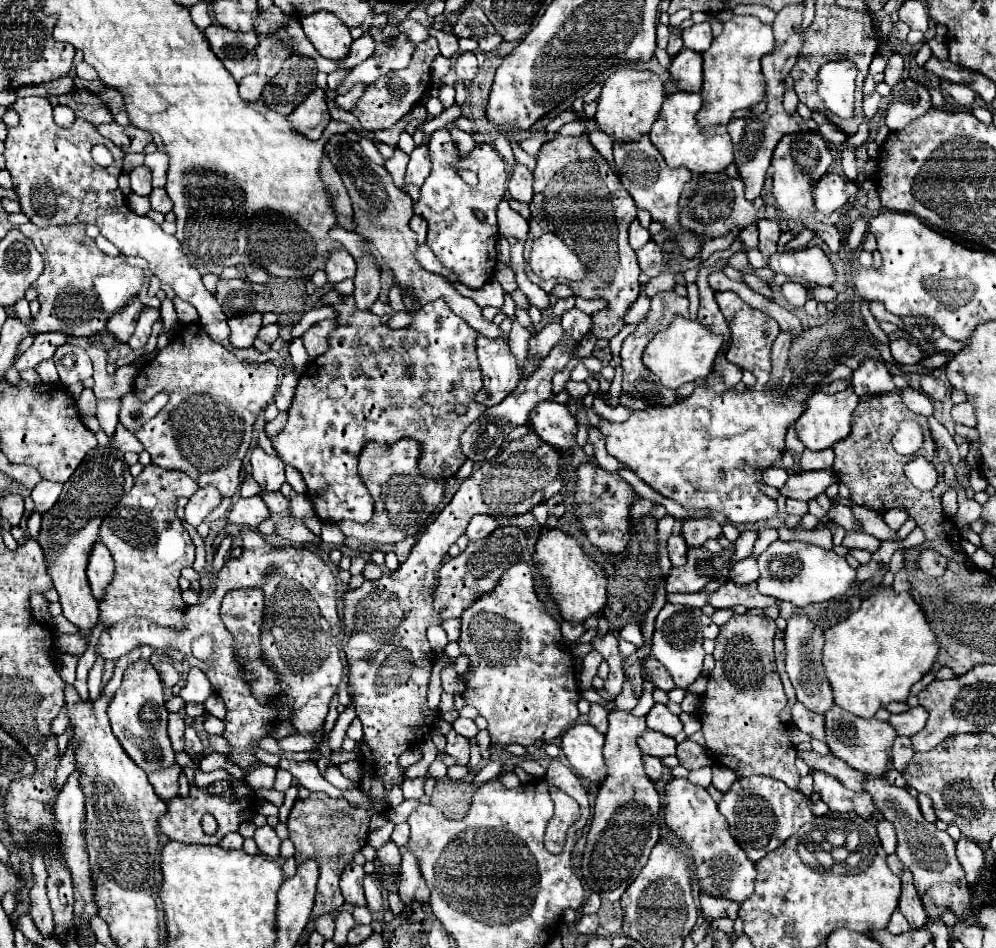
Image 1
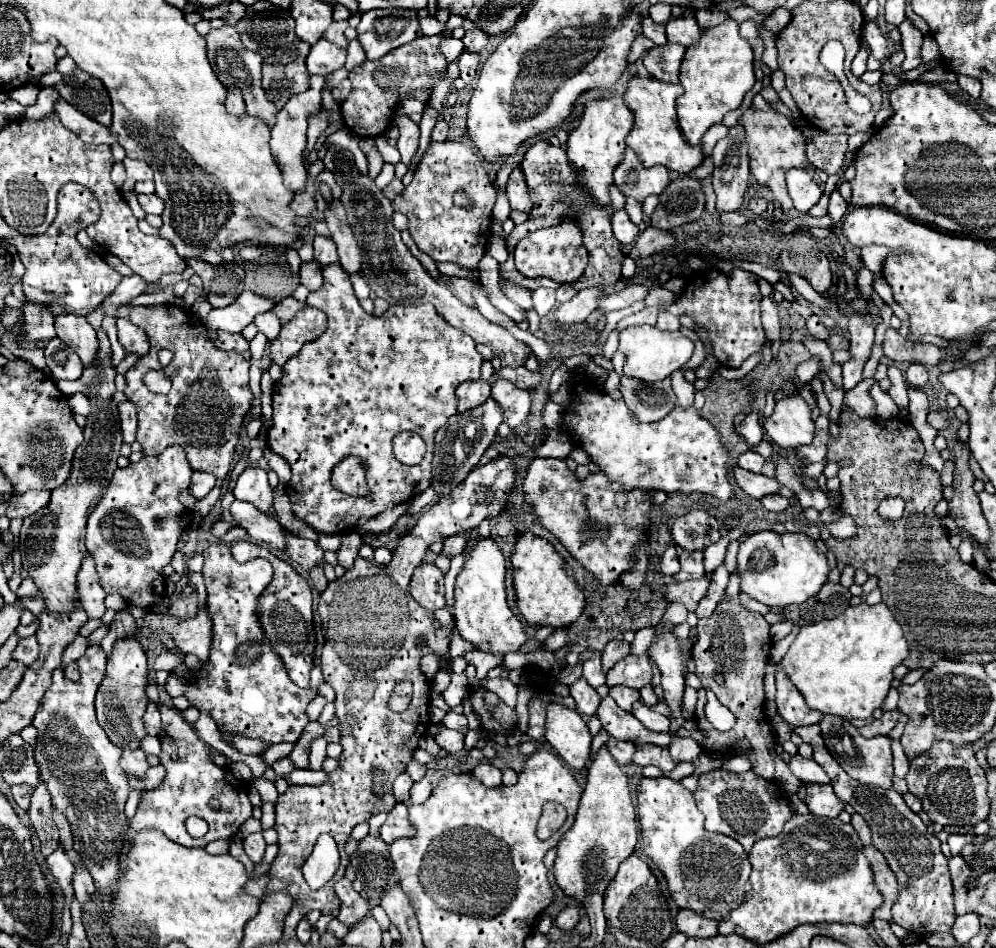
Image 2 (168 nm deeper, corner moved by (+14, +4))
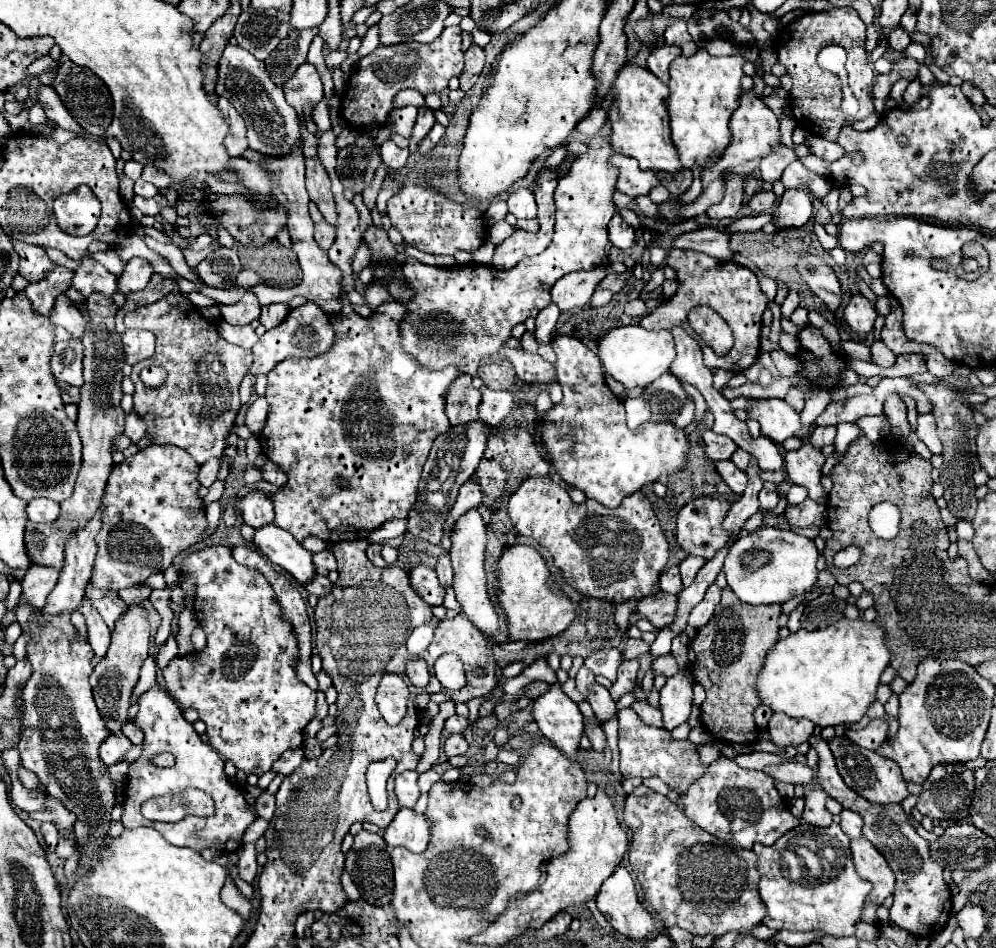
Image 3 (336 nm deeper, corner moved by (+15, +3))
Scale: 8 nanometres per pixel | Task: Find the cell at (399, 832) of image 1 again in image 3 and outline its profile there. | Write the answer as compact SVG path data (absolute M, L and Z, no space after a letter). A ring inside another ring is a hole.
M403 807L385 829L383 839L387 845L401 845L413 853L423 853L431 841L431 821L427 815Z

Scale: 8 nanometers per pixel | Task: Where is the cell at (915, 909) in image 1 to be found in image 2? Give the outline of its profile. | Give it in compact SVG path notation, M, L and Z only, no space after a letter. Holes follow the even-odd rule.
M866 846L864 848L872 870L874 870L874 878L876 878L876 886L884 896L884 904L874 912L874 918L882 918L886 922L892 922L892 906L898 900L898 880L894 876L894 872L890 870L890 866L886 864L882 852L874 846Z

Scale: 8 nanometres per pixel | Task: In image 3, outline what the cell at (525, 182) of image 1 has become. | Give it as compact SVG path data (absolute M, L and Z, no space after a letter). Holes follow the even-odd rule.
M517 189L507 199L509 213L513 213L517 219L535 219L537 217L537 205L535 197L529 189Z

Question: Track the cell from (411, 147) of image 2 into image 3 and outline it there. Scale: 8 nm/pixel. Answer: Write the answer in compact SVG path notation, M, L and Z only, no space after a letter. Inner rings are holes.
M421 107L419 113L417 113L417 121L415 121L415 129L413 129L413 139L409 143L409 151L417 149L417 141L421 141L429 133L433 123L435 123L433 109L431 107Z

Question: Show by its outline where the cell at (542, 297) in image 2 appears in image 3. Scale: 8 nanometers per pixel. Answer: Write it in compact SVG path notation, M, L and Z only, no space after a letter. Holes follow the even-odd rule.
M553 303L539 313L537 327L535 327L535 339L537 339L537 343L551 343L551 339L553 339L551 333L555 331L557 317L559 317L559 309Z

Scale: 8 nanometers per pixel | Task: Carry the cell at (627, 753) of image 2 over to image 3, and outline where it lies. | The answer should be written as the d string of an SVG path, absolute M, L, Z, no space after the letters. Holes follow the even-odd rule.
M587 723L585 725L585 733L587 733L587 737L589 737L589 741L591 741L591 745L593 745L593 749L595 751L603 751L605 749L605 733L603 733L603 729L601 729L601 725L597 725L597 723Z

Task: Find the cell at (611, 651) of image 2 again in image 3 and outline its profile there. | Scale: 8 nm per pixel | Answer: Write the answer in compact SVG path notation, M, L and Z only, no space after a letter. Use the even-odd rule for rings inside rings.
M627 639L623 643L623 657L625 659L637 659L643 653L649 653L649 643L645 643L643 639Z

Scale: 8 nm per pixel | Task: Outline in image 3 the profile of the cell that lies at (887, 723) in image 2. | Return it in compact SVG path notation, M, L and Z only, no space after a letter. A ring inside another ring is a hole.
M871 719L865 729L847 729L845 735L855 745L877 751L877 747L887 739L887 723L883 719Z

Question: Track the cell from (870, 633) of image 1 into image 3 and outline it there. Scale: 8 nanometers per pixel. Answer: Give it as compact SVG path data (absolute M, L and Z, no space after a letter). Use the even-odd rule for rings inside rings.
M839 619L821 631L799 629L767 653L757 677L759 701L791 719L809 719L815 727L857 723L875 701L883 669L889 665L885 633L863 619Z

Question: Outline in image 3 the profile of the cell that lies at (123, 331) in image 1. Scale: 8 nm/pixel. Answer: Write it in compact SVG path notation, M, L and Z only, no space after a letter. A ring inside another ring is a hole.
M133 257L127 267L125 267L125 273L119 277L119 289L129 295L133 291L141 291L149 279L153 275L153 267L149 261L145 259L139 259L139 257Z

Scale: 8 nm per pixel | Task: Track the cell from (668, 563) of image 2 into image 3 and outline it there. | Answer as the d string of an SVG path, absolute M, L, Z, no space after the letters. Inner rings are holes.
M673 565L669 569L665 569L659 577L659 585L665 593L673 593L673 595L679 595L681 589L683 589L683 583L681 583L681 577L679 577L679 567Z

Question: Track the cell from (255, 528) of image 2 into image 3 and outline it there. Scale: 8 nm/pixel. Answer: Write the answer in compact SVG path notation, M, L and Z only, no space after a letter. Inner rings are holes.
M267 525L265 529L255 531L253 543L267 555L271 563L283 567L297 581L297 585L305 587L317 575L311 553L287 531L275 525Z

